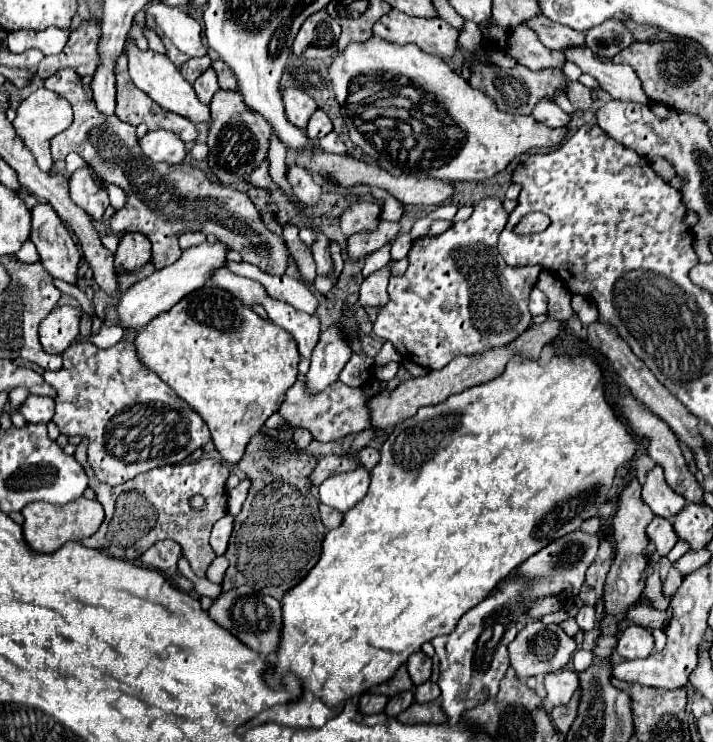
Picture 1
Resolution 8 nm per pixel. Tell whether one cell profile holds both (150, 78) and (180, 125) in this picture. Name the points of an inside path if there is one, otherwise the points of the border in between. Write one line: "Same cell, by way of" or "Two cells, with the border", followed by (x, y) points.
Two cells, with the border (124, 54), (129, 59), (129, 75), (133, 80), (134, 86), (145, 92), (154, 102), (161, 105), (163, 109), (189, 118), (195, 124)

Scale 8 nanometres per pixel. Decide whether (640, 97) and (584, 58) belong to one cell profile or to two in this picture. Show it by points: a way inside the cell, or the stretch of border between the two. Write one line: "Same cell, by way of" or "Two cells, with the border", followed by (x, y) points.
Same cell, by way of (609, 81)

